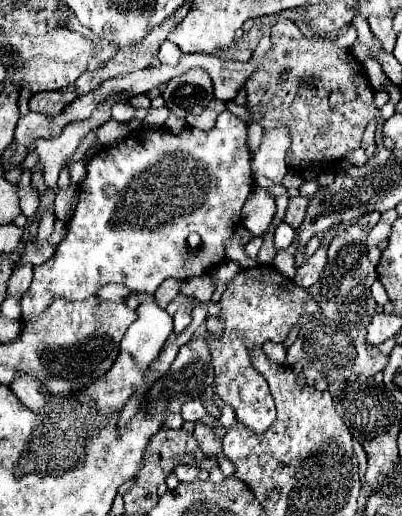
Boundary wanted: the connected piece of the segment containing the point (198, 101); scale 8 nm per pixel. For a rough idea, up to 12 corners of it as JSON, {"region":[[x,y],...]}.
{"region":[[203,69],[167,83],[165,105],[177,117],[199,115],[213,99]]}

